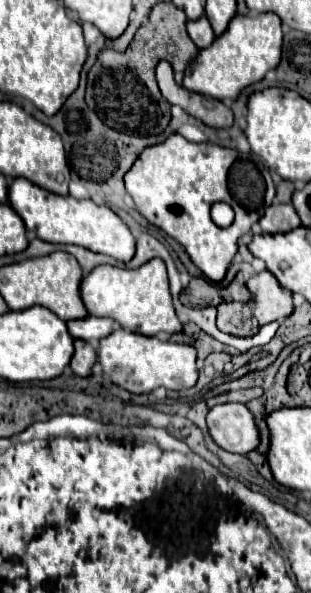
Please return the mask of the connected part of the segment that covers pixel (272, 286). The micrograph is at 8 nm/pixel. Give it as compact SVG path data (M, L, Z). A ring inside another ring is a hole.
M261 272L257 276L253 276L249 282L247 282L247 288L251 290L253 298L249 302L229 302L229 304L219 304L217 310L217 328L225 334L231 334L231 336L241 336L241 338L247 338L247 336L253 336L263 324L269 324L273 320L281 320L281 318L287 318L291 312L293 312L293 298L291 298L291 292L281 288L277 278L271 274L271 272Z

